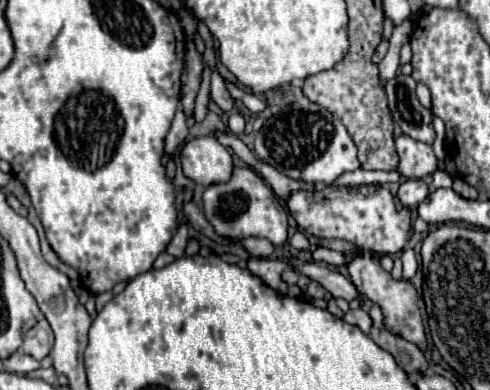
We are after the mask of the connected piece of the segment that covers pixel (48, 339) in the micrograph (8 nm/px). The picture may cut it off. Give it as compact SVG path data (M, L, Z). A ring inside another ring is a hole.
M40 317L40 321L34 325L34 329L30 329L24 337L24 345L22 345L22 353L26 355L32 355L34 359L42 361L50 349L54 345L54 333L52 333L52 327L50 323Z

